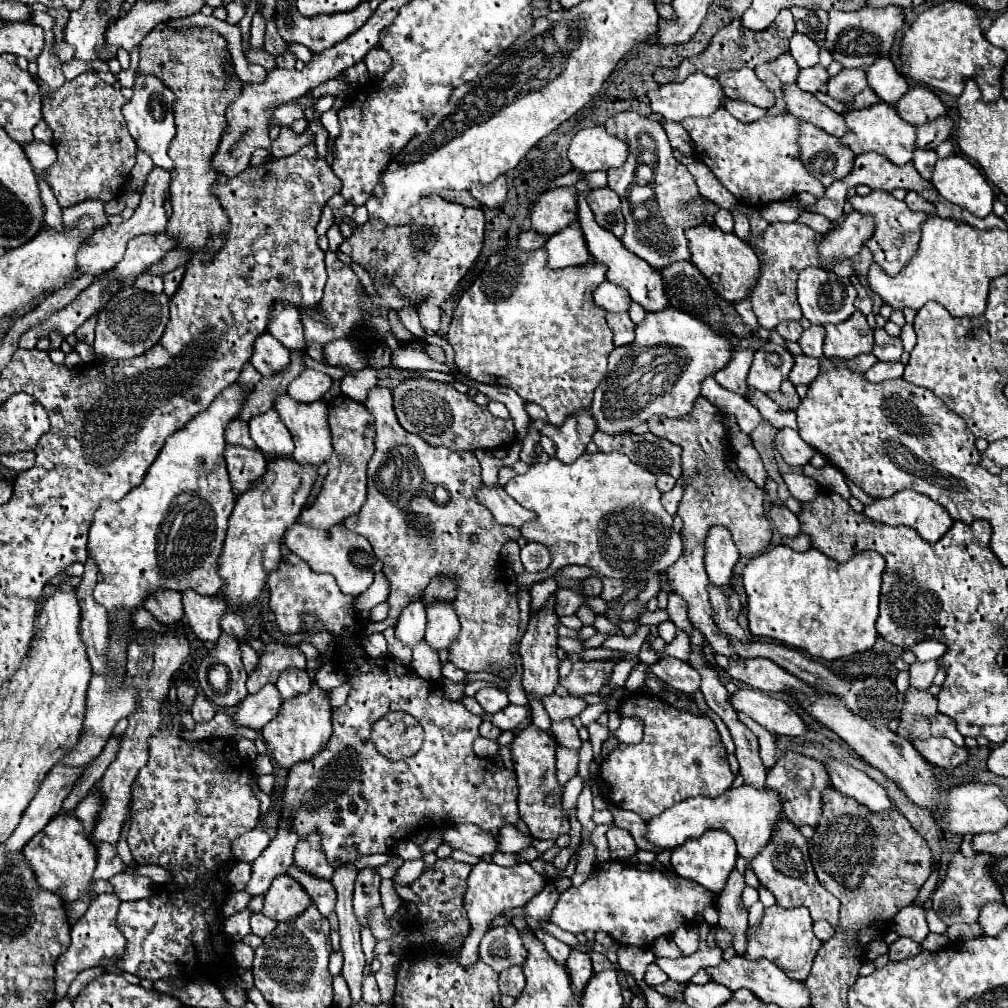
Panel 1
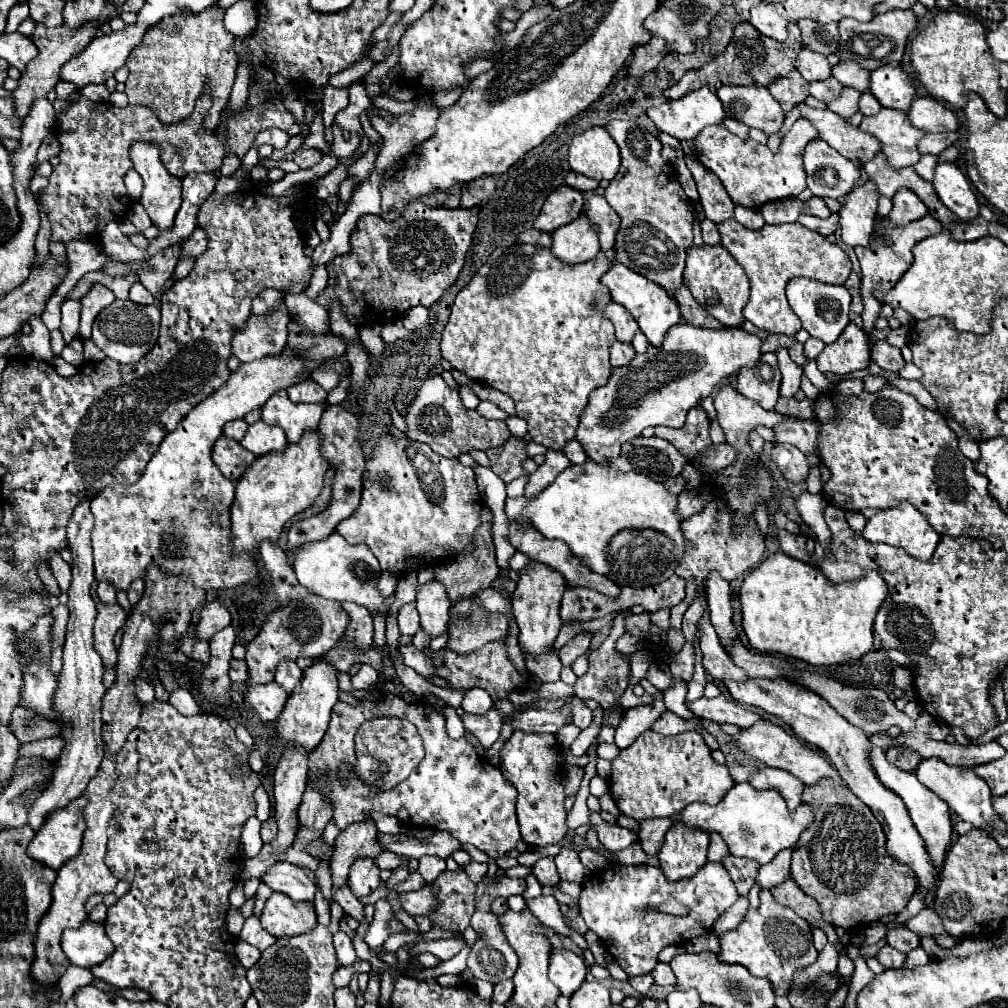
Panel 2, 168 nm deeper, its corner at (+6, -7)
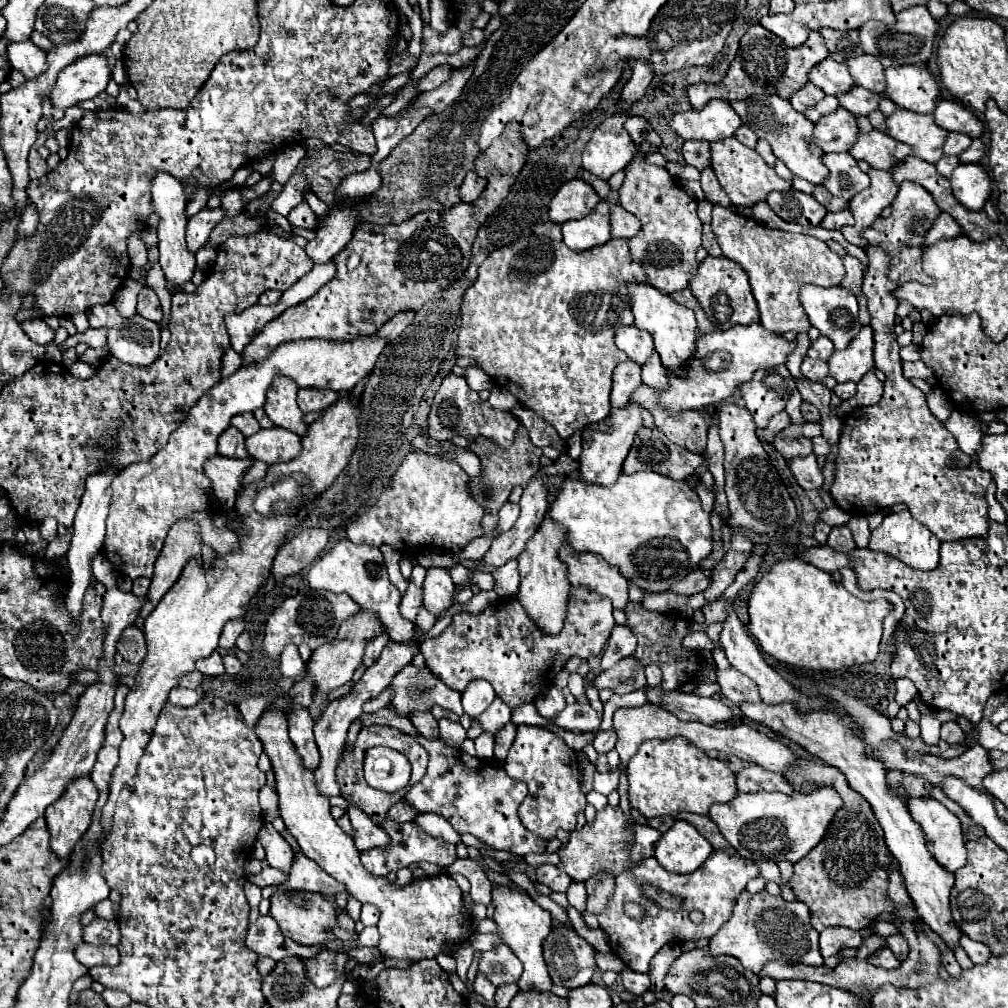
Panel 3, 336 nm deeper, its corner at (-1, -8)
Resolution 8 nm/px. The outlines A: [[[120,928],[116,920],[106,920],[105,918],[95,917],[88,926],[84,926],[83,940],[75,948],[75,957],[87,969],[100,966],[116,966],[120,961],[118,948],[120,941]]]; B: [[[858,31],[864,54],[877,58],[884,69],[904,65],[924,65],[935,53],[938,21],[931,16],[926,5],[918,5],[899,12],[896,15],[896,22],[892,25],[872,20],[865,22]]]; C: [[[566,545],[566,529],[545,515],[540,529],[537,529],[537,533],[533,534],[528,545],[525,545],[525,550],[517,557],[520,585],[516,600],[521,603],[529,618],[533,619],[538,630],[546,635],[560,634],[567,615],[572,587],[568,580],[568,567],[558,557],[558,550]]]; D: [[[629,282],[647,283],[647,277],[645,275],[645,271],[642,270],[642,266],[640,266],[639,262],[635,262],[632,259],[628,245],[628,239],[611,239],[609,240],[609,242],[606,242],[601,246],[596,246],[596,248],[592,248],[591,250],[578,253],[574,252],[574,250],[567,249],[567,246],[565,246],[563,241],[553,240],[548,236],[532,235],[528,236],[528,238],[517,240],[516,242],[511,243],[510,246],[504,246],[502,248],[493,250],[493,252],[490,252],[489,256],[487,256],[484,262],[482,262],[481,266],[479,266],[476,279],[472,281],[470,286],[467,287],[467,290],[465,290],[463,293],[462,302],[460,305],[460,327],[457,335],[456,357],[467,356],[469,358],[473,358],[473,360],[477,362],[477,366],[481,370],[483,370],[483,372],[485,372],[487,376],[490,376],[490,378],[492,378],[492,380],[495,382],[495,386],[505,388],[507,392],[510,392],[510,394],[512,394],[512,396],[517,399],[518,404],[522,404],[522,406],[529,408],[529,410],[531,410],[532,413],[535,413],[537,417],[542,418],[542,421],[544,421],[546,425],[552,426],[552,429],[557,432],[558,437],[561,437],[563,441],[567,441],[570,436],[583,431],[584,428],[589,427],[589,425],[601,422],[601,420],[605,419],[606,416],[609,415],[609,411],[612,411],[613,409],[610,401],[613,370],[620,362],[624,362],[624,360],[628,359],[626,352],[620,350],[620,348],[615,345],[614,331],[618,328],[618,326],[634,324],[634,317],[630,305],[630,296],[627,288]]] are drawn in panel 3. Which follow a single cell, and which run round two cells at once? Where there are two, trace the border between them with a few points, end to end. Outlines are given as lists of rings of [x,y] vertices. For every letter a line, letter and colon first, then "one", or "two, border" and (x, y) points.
A: two, border (84, 942), (95, 944), (109, 943), (115, 947)
B: one
C: one
D: one

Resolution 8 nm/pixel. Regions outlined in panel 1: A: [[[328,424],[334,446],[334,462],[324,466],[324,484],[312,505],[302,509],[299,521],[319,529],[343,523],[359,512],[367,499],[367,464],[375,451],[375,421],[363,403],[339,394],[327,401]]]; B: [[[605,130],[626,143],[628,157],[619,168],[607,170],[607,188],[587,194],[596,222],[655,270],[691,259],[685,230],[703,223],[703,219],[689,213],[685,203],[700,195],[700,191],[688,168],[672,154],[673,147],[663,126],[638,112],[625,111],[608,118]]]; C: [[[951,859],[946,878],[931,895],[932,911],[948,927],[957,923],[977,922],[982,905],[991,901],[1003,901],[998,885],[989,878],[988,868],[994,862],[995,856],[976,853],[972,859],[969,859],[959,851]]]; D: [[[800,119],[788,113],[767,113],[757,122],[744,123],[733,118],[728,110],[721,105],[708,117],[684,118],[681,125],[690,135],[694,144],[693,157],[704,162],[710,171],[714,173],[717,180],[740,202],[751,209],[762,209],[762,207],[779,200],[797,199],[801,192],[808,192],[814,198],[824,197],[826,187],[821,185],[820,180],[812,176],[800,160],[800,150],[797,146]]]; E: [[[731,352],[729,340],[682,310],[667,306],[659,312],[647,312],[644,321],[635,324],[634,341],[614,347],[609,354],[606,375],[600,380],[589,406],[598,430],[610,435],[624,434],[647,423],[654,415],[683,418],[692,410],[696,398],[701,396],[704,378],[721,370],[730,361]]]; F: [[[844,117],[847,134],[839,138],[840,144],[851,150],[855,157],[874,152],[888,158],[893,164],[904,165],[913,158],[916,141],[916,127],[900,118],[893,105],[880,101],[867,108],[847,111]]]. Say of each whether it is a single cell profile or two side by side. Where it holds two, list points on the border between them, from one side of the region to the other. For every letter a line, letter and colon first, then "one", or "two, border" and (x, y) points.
A: one
B: two, border (607, 187), (620, 200), (621, 214), (625, 222), (621, 239)
C: one
D: one
E: one
F: one

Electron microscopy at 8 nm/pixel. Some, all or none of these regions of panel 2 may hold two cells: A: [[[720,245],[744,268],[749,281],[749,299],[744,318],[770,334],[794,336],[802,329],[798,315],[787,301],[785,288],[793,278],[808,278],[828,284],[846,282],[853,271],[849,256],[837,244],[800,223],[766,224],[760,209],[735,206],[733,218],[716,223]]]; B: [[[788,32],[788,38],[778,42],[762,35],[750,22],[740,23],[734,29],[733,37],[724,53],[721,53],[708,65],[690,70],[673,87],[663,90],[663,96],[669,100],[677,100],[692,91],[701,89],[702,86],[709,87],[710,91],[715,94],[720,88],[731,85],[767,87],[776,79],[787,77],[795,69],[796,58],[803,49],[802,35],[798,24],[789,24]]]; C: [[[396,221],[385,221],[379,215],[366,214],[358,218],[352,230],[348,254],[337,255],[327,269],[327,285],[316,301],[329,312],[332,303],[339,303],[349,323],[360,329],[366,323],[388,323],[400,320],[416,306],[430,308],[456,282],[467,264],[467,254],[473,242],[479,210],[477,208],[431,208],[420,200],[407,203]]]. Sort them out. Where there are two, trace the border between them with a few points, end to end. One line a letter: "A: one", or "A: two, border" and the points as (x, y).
A: two, border (733, 218), (745, 226), (754, 229), (765, 224)
B: one
C: one

